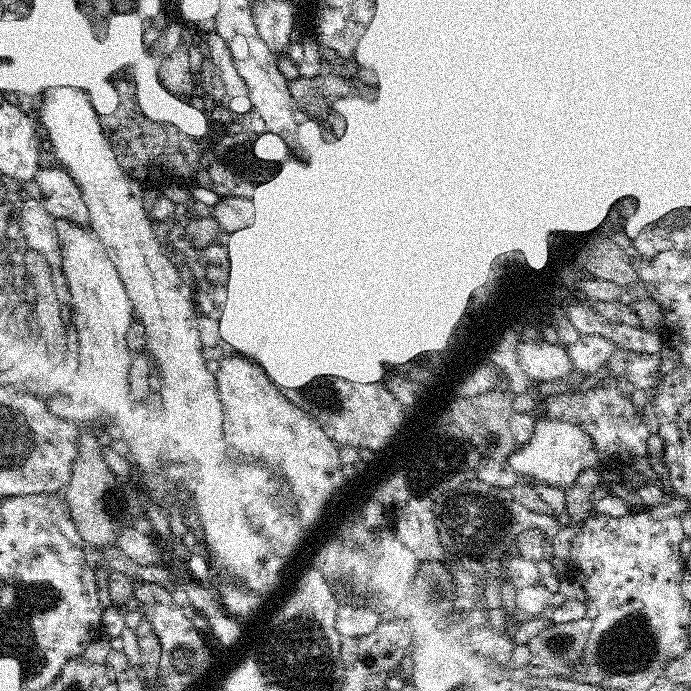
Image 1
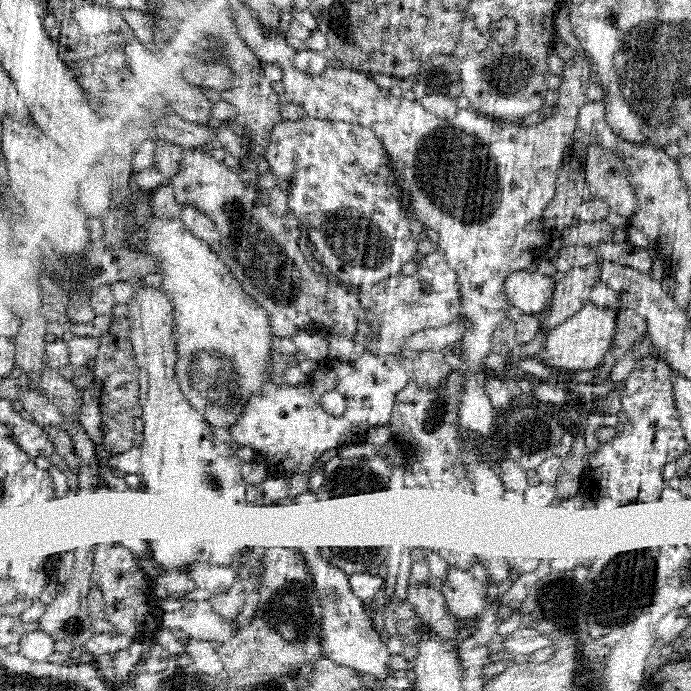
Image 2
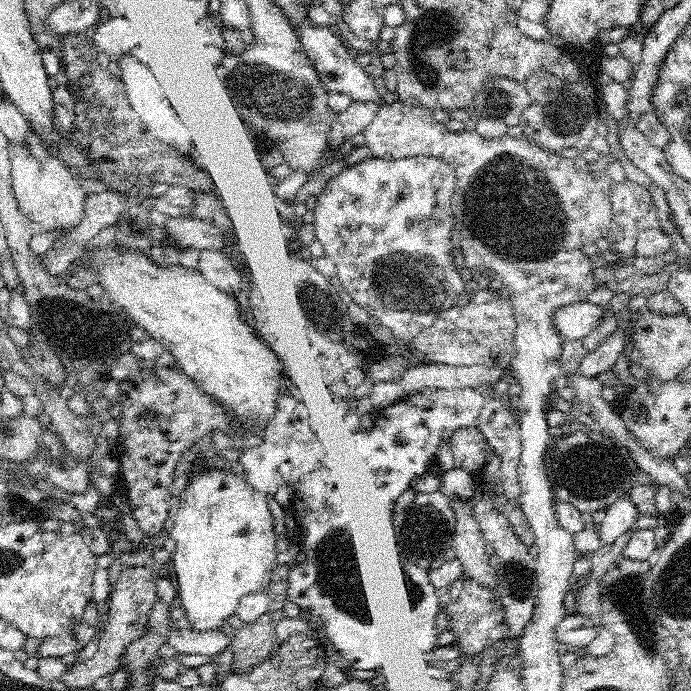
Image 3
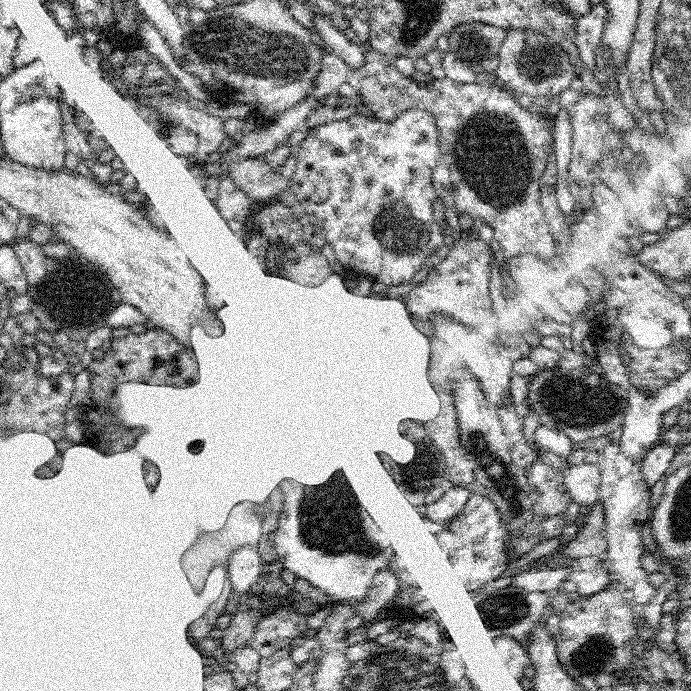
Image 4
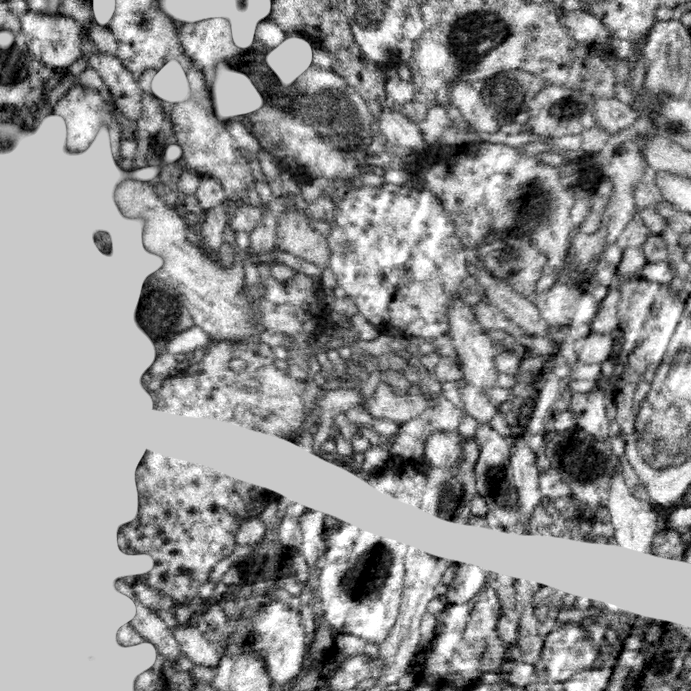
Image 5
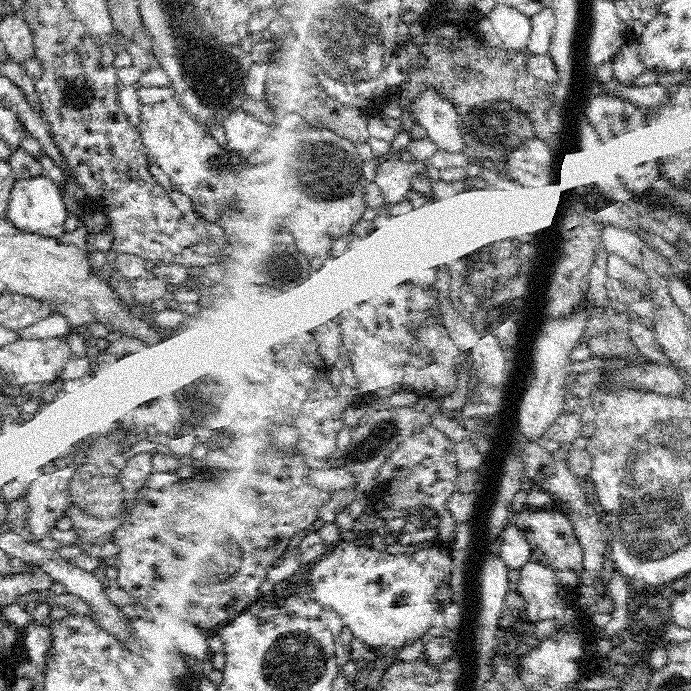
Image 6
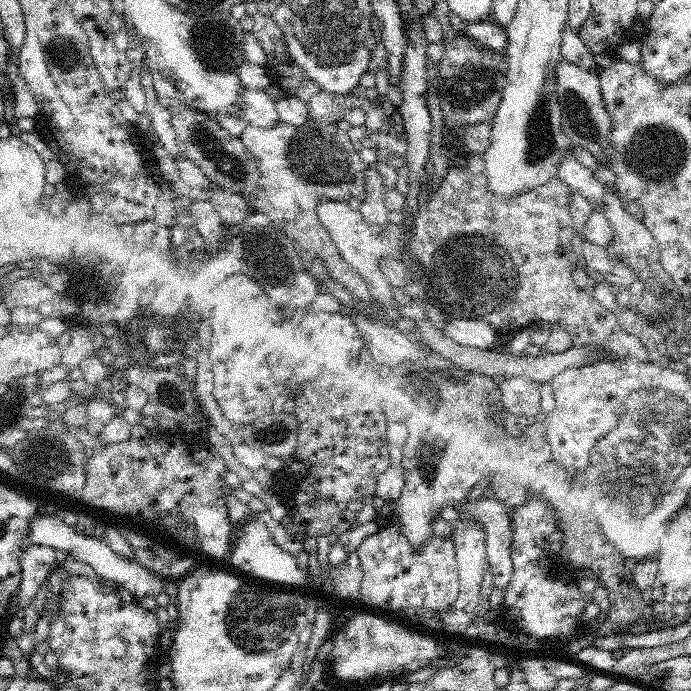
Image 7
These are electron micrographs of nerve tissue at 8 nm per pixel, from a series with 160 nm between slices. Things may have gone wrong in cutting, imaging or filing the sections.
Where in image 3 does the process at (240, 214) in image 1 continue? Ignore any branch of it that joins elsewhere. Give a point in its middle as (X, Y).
(148, 95)

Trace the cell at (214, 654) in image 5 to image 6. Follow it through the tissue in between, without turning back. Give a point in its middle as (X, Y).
(188, 638)

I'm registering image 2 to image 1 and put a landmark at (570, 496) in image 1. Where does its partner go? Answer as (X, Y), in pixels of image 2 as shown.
(568, 407)

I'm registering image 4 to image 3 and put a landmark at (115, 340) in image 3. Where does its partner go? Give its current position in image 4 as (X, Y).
(100, 297)

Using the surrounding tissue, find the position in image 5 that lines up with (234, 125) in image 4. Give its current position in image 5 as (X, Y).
(273, 165)

